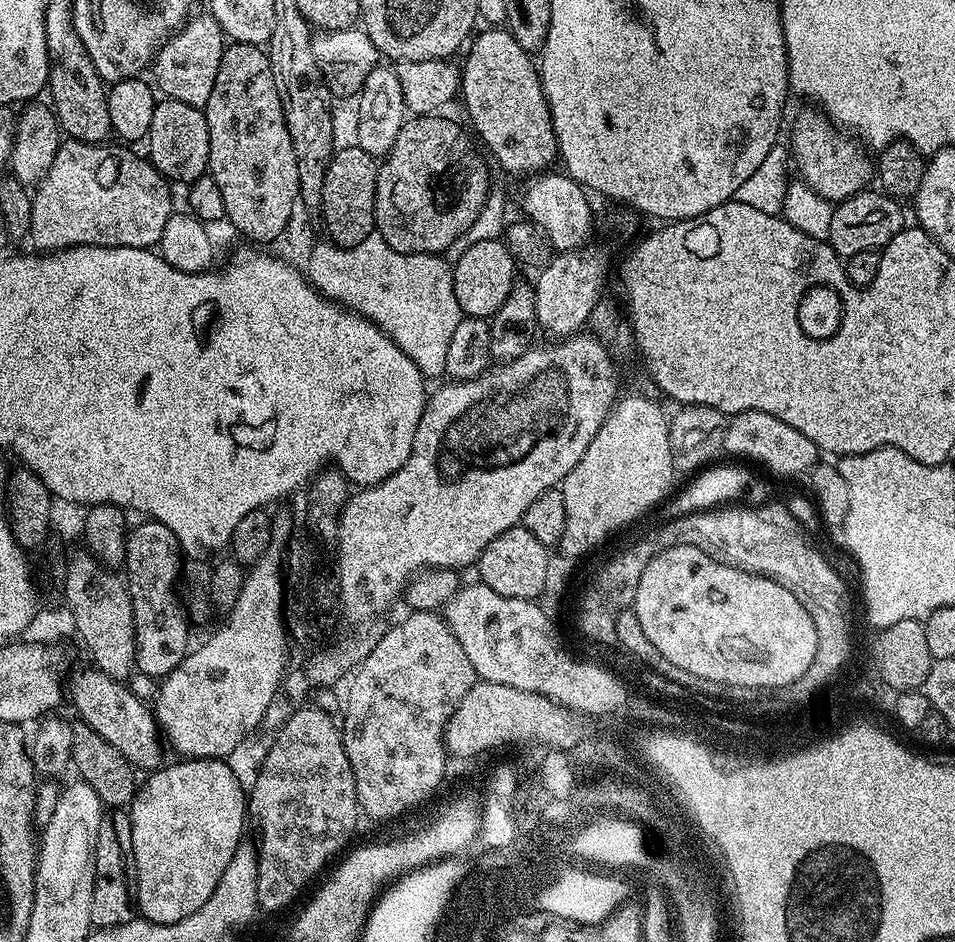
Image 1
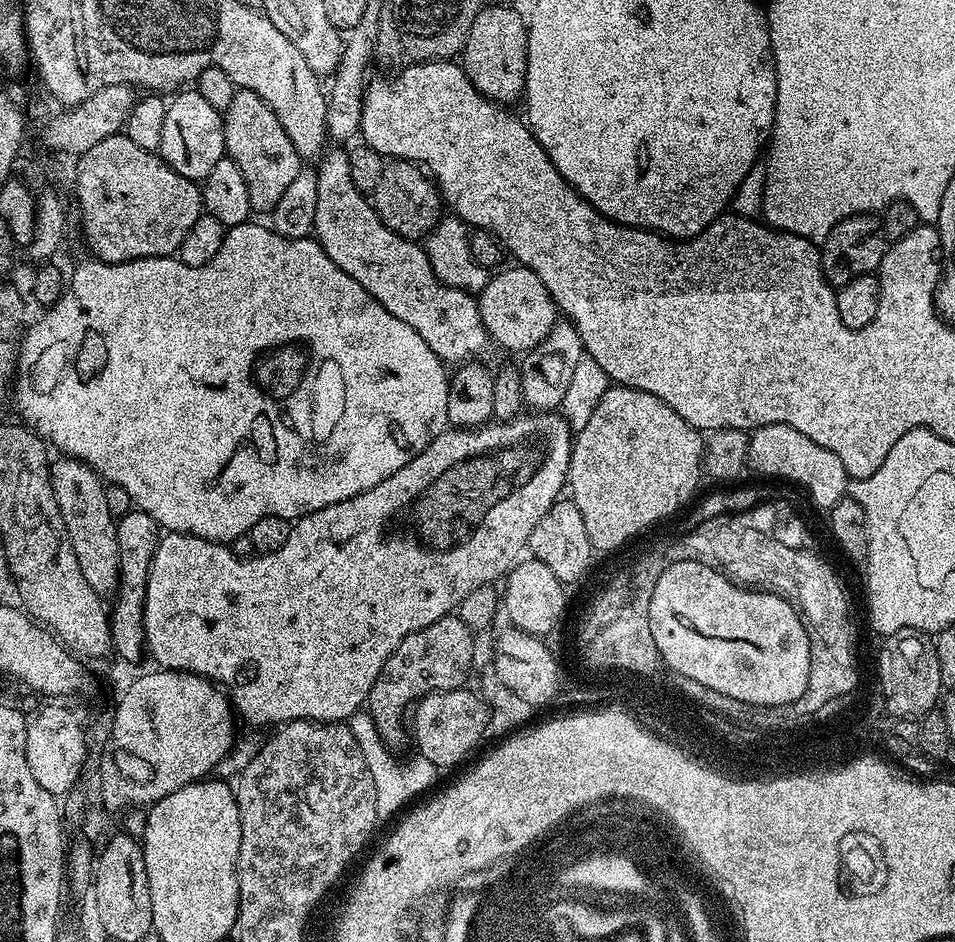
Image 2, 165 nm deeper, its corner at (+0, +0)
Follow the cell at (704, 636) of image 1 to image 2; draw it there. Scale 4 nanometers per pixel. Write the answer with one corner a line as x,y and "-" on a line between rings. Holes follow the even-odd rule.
687,560
670,566
664,571
662,578
658,578
658,582
654,586
654,598
650,598
648,617
650,618
650,634
654,638
654,646
660,652
661,661
675,675
693,679
700,684
701,689
709,688
715,692
716,696
738,698
738,702
756,703
762,707
780,707
783,704
794,702
806,690
807,678
810,676
810,662
812,661
808,631
804,629
804,621
800,613
782,596
775,596
773,592
753,590
747,586
741,586
736,581
723,576
722,573
715,572
713,568
702,562

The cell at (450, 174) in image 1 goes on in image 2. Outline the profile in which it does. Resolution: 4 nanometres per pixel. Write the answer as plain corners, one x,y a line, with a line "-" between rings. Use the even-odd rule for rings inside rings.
392,160
385,163
382,178
370,199
384,225
408,240
427,237
442,215
442,197
431,175
421,165
410,160

